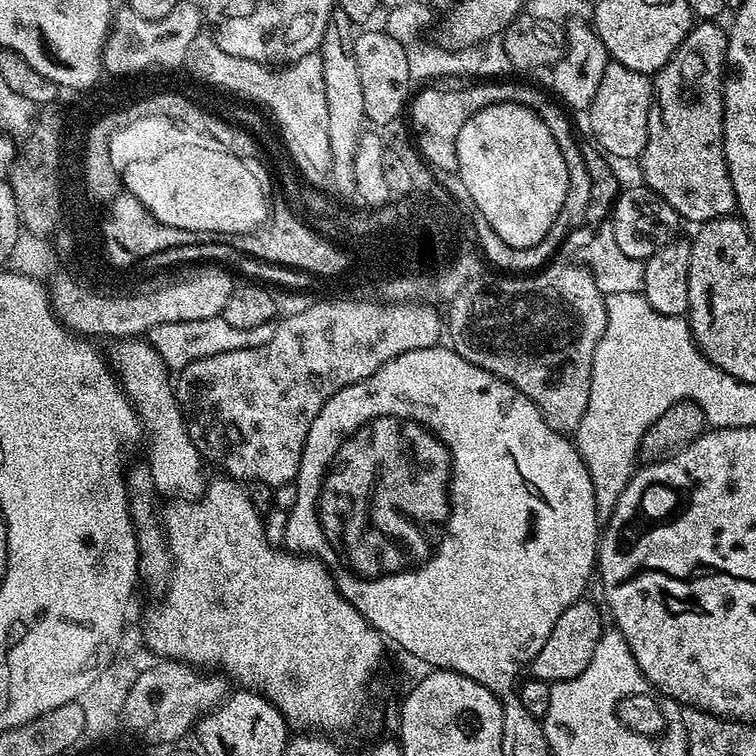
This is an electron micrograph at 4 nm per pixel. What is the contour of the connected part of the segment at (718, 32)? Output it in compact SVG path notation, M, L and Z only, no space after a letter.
M716 22L697 23L692 31L688 33L687 38L678 46L678 50L670 58L670 62L666 62L666 66L662 66L659 72L655 73L654 99L652 109L648 115L648 141L646 142L646 150L638 161L640 172L644 175L642 180L647 188L665 199L677 212L681 221L693 220L693 225L696 226L707 224L709 220L717 220L723 216L733 215L736 212L736 195L734 194L734 186L730 182L728 163L724 157L724 86L726 83L724 64L726 65L728 60L728 37L725 29L723 27L720 29L718 25L719 23Z

